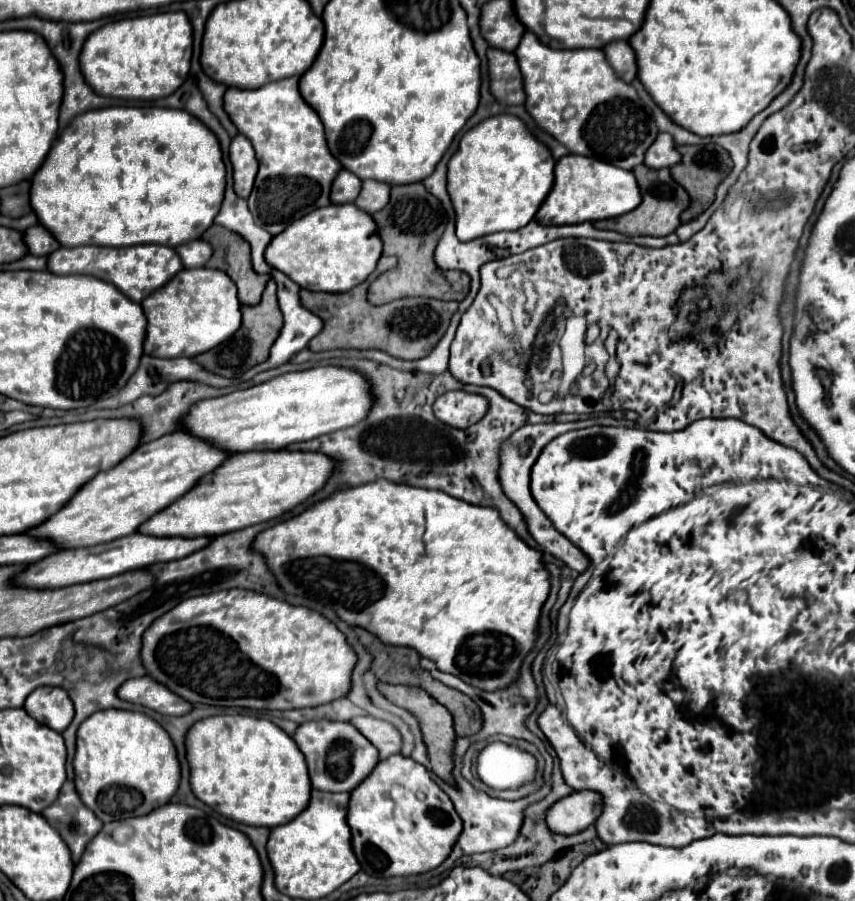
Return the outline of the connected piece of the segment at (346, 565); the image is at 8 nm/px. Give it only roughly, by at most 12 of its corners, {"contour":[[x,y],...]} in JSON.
{"contour":[[375,480],[251,544],[285,594],[481,690],[549,572],[497,510]]}

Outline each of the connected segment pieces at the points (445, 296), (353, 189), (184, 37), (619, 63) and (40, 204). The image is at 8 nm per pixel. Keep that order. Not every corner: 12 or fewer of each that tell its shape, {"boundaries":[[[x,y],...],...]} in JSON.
{"boundaries":[[[421,182],[393,186],[371,216],[397,266],[369,302],[409,296],[461,302],[469,276],[433,250],[445,210]],[[339,170],[331,184],[333,204],[353,202],[361,180]],[[185,12],[89,34],[79,68],[95,94],[157,100],[185,82]],[[625,40],[603,46],[609,66],[625,82],[637,78],[635,52]],[[171,108],[73,118],[31,178],[61,246],[197,240],[217,136]]]}

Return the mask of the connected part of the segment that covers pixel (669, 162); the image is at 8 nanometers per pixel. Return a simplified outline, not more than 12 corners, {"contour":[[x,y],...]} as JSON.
{"contour":[[659,132],[645,152],[647,166],[681,162],[671,134]]}

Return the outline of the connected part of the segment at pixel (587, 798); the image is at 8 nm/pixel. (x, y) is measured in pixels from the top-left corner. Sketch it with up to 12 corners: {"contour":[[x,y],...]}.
{"contour":[[573,792],[557,800],[545,822],[571,836],[601,814],[601,796]]}

